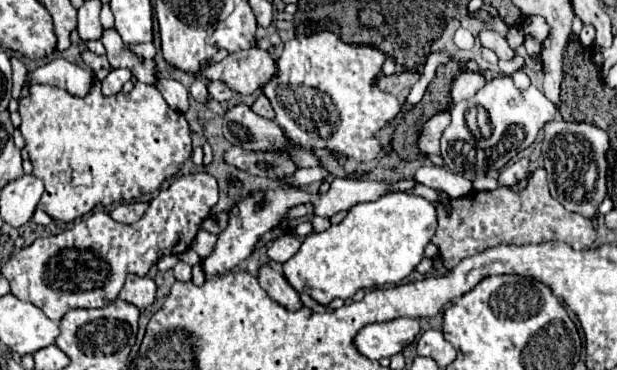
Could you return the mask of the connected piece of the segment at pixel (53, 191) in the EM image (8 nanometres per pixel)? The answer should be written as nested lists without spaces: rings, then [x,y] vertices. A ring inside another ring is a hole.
[[[95,80],[83,98],[55,86],[35,84],[29,96],[19,100],[19,114],[33,176],[45,184],[39,208],[61,222],[81,218],[97,204],[131,202],[155,192],[191,156],[191,130],[183,114],[171,110],[155,86],[141,82],[135,82],[127,96],[123,92],[103,96],[101,82]],[[73,172],[91,172],[93,184],[73,186]]]

